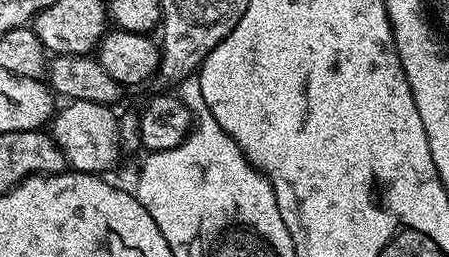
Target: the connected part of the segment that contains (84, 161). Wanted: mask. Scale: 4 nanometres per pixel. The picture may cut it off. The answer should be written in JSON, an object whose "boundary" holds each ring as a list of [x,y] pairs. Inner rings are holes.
{"boundary":[[[70,100],[56,109],[51,120],[51,135],[65,155],[65,163],[77,172],[104,173],[122,155],[118,113],[108,104]]]}

